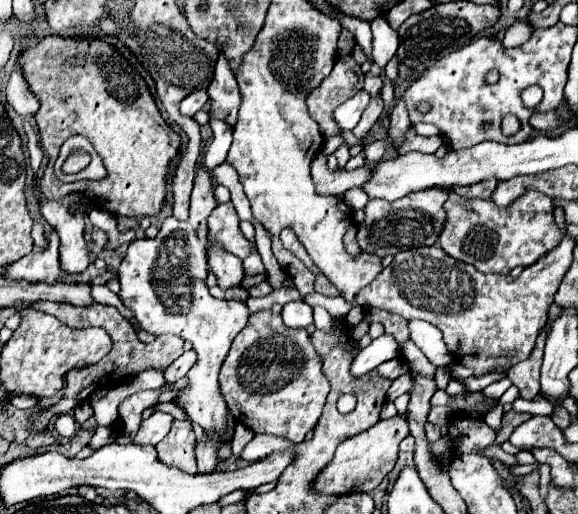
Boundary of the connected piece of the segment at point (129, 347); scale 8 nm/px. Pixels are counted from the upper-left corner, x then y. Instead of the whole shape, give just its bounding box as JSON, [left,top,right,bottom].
[31,301,183,431]

